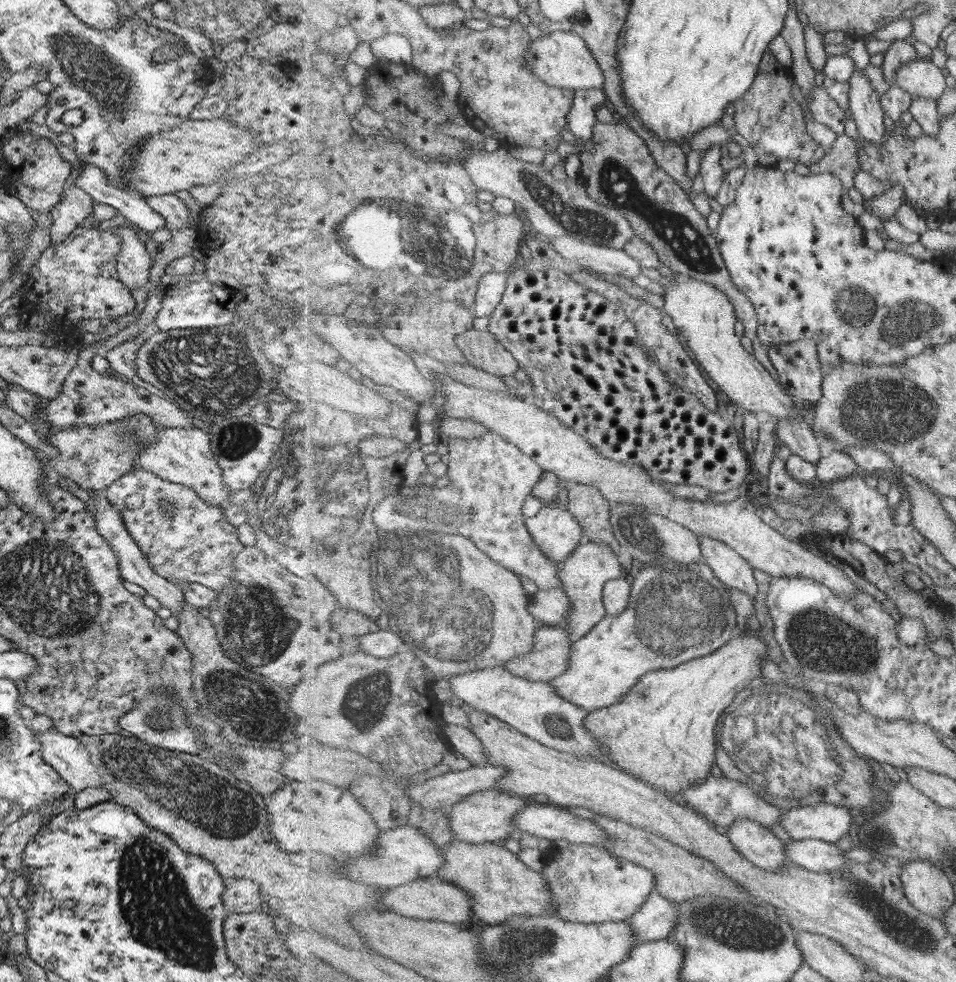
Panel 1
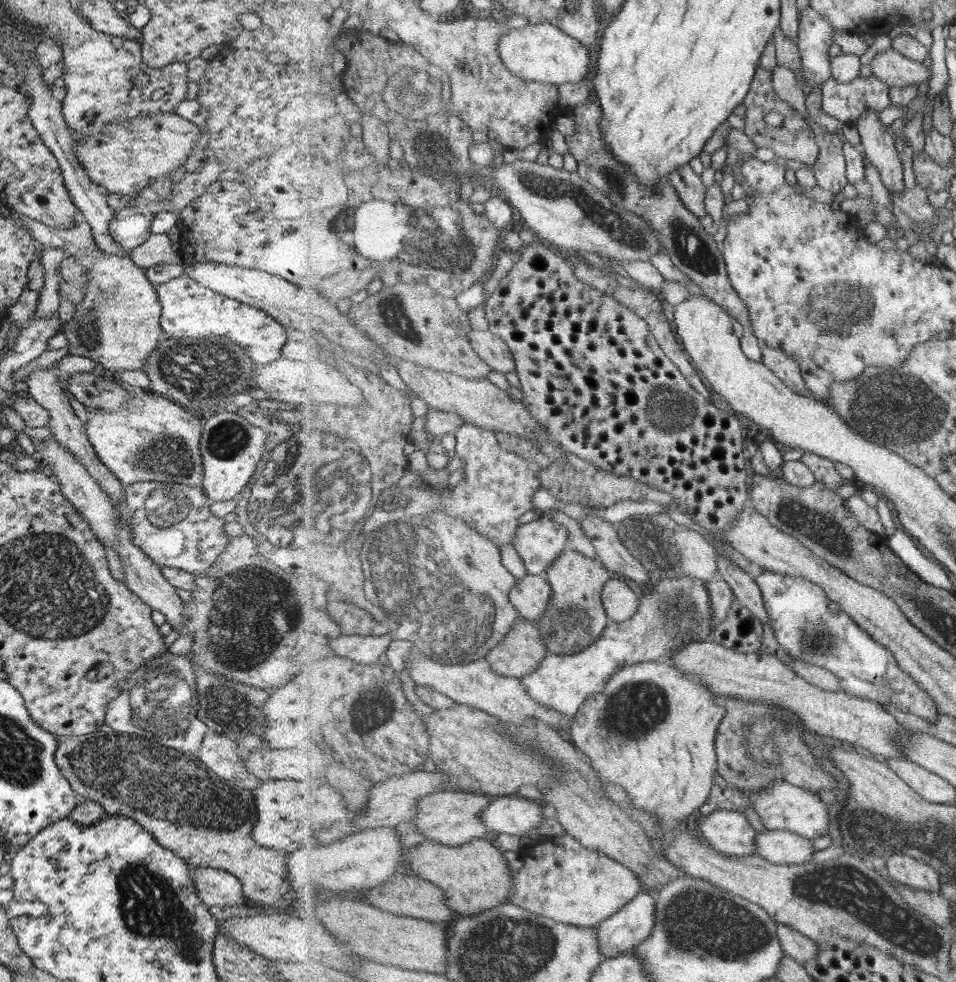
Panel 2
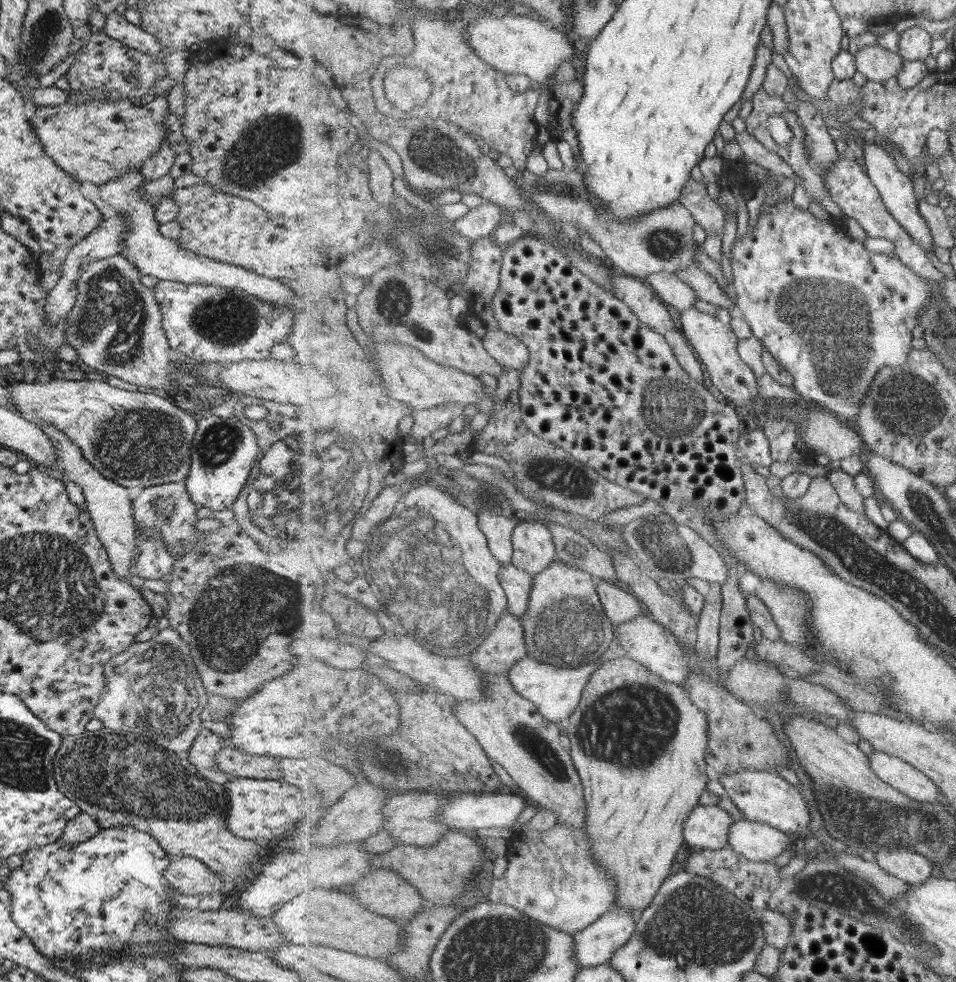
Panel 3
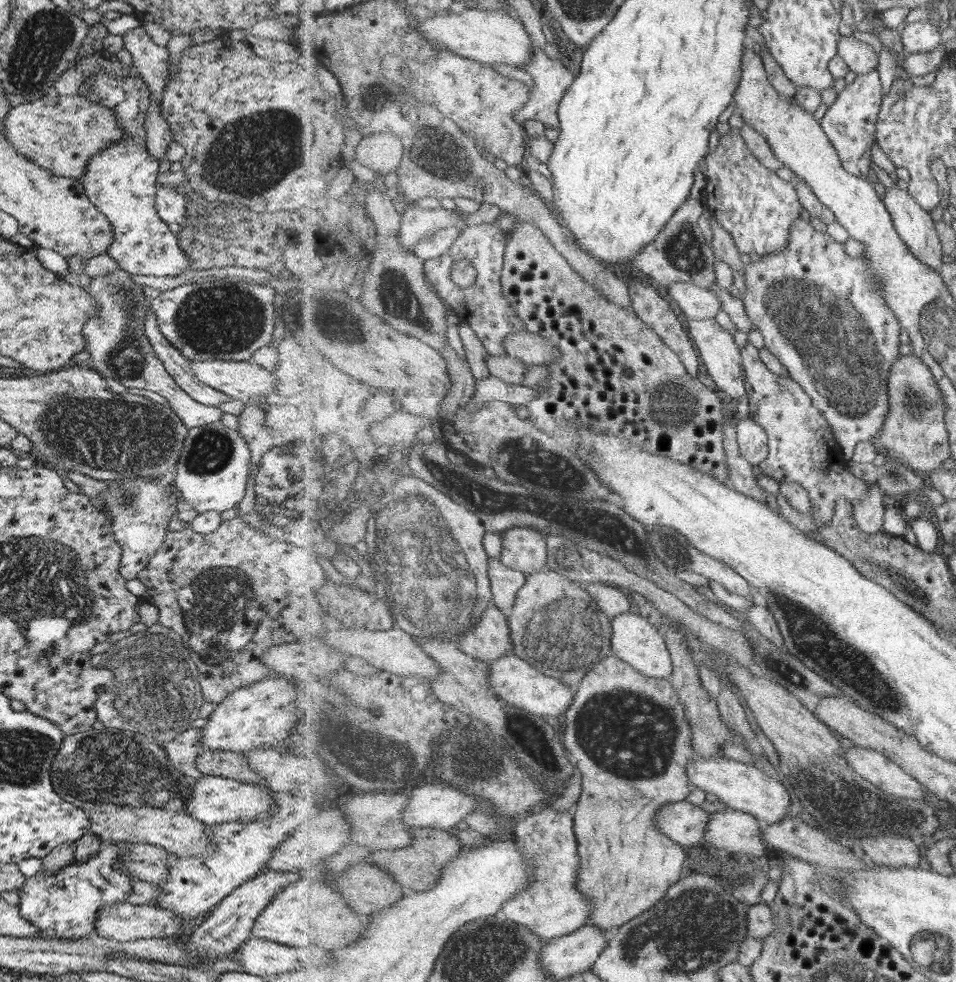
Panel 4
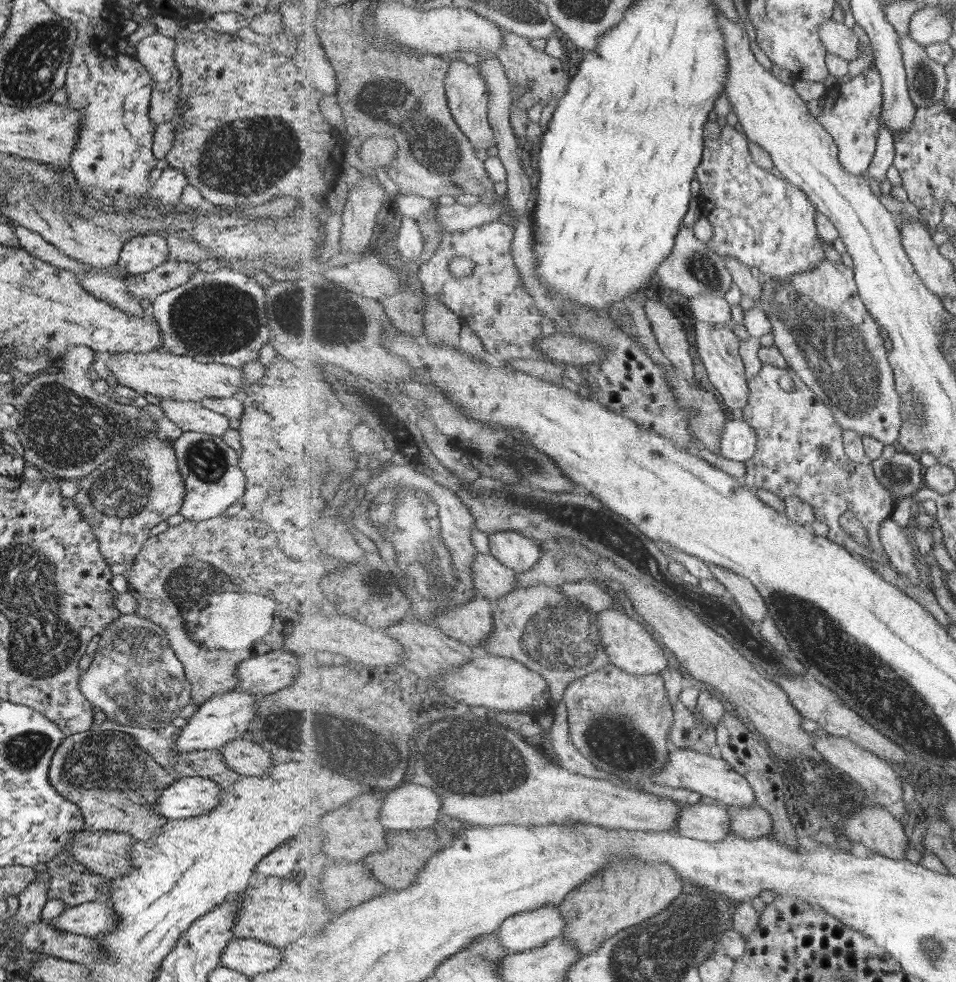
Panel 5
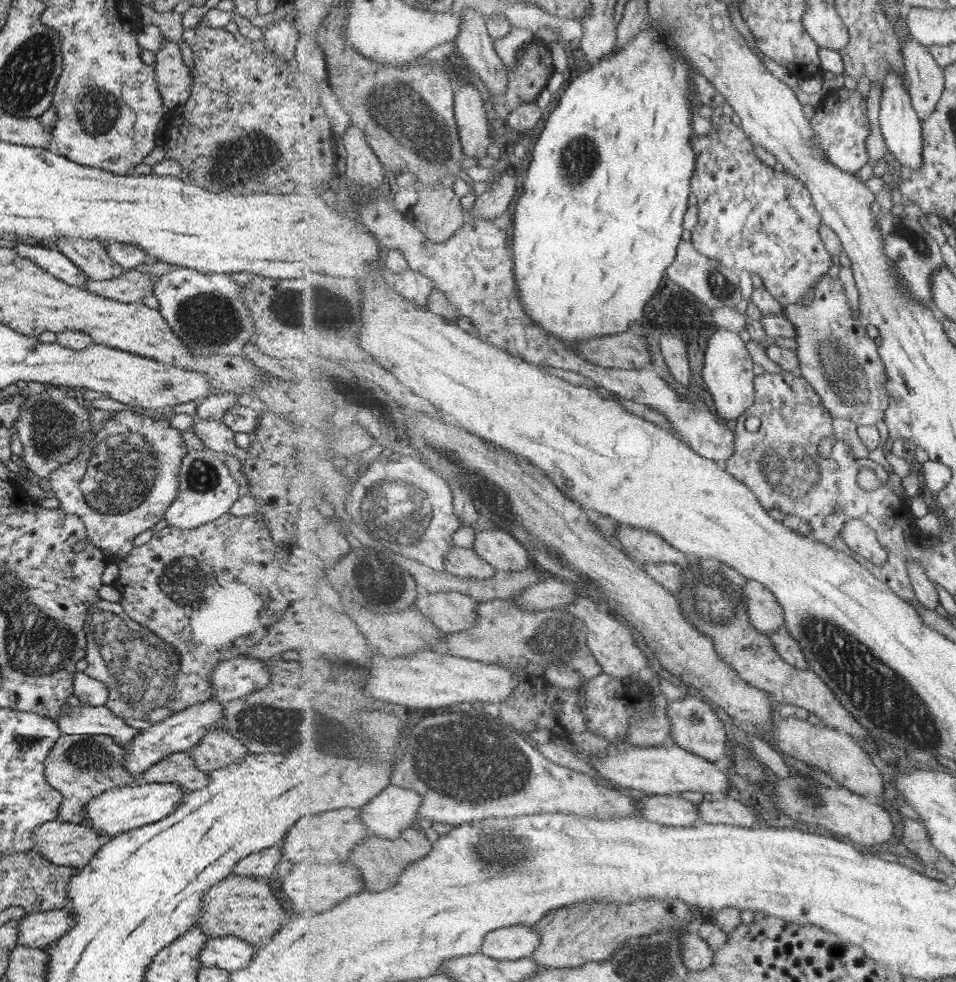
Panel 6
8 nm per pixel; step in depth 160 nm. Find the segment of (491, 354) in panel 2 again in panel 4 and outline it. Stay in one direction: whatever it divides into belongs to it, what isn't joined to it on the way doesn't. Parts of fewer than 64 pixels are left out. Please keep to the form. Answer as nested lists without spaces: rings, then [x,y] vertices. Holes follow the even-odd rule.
[[[526,330],[507,334],[503,340],[503,348],[505,348],[505,355],[518,358],[529,366],[547,365],[561,356],[561,351],[551,341],[547,341],[540,334]]]

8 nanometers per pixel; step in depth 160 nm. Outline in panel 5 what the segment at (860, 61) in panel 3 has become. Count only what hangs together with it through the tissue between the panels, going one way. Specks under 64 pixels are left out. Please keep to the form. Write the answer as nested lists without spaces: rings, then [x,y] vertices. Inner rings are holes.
[[[827,20],[820,26],[820,35],[829,53],[856,60],[860,56],[861,44],[849,26],[835,20]]]

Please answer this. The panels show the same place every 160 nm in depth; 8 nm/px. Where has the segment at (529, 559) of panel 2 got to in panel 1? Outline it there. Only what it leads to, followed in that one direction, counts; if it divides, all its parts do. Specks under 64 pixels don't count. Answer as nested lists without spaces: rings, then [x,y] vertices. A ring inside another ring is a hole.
[[[557,501],[543,504],[536,515],[526,519],[526,525],[541,550],[557,563],[566,561],[585,540],[578,518]]]

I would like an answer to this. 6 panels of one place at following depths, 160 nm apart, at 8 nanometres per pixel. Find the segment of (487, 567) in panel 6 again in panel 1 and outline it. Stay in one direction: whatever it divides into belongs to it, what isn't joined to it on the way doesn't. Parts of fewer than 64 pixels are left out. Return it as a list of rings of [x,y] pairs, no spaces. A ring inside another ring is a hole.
[[[563,588],[540,589],[531,597],[529,612],[542,624],[563,624],[574,606]]]

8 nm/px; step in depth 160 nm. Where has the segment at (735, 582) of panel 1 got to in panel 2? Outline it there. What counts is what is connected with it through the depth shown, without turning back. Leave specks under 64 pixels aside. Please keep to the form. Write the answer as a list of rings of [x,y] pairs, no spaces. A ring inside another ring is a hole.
[[[723,555],[718,557],[720,576],[727,582],[739,599],[757,618],[769,624],[770,618],[764,603],[761,587],[751,571],[740,568]]]

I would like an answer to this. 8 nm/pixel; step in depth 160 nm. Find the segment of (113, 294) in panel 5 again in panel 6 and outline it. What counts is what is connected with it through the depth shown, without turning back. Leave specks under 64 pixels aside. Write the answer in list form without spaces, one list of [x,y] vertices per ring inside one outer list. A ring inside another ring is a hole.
[[[19,244],[13,247],[15,252],[19,253],[19,256],[28,258],[39,266],[41,270],[51,274],[54,278],[65,282],[69,286],[81,287],[85,281],[89,281],[83,272],[79,272],[68,258],[65,258],[64,254],[59,253],[56,250],[49,250],[44,248],[33,248]]]

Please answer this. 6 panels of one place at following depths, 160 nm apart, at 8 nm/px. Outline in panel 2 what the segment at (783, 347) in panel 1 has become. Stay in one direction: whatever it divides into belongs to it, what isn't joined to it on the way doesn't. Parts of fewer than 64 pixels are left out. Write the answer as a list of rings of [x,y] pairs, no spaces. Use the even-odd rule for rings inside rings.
[[[766,347],[763,349],[763,363],[765,363],[783,382],[797,394],[808,398],[815,398],[814,392],[807,384],[800,367],[800,362],[794,356],[783,350]]]

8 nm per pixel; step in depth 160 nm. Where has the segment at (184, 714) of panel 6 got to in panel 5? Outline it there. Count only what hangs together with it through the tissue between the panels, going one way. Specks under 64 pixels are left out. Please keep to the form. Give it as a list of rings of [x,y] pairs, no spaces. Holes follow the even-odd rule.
[[[235,690],[211,696],[199,704],[195,713],[186,720],[185,726],[179,728],[171,750],[178,755],[190,751],[217,751],[230,740],[241,739],[243,732],[253,724],[257,700],[258,696]]]

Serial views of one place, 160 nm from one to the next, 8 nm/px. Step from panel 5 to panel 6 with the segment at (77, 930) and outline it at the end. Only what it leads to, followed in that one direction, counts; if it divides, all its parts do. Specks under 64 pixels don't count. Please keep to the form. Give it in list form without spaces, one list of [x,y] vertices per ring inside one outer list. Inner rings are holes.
[[[69,909],[27,913],[20,918],[17,945],[43,948],[63,936],[76,920]]]

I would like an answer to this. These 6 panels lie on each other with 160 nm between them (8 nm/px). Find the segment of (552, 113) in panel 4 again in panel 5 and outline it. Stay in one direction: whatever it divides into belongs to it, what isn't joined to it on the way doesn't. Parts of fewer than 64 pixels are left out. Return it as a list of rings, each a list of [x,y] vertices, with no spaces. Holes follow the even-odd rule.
[[[505,30],[504,35],[506,36],[504,47],[495,56],[503,64],[505,74],[512,86],[518,84],[523,88],[523,93],[512,102],[512,106],[520,106],[528,111],[540,100],[544,100],[544,102],[551,102],[553,98],[560,100],[567,92],[568,84],[572,81],[572,77],[563,68],[563,62],[552,57],[548,52],[532,48],[529,39],[524,36]]]

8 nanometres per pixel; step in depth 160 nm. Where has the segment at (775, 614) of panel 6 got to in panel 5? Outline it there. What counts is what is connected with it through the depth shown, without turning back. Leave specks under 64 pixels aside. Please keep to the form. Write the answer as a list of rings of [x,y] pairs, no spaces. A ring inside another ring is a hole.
[[[713,563],[706,564],[715,579],[727,586],[744,615],[757,624],[761,624],[769,614],[769,610],[763,595],[757,590],[757,587],[748,578],[728,568]]]

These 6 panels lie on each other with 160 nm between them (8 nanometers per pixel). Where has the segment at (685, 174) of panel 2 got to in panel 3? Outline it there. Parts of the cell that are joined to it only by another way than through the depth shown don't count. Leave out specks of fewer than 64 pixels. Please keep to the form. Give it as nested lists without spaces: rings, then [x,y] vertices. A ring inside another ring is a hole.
[[[690,178],[682,190],[680,203],[695,217],[695,221],[711,236],[722,238],[725,230],[725,212],[717,200],[707,194],[707,184]]]

